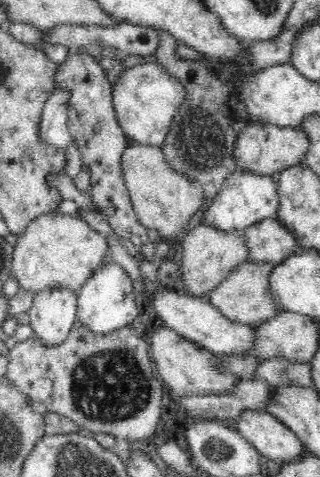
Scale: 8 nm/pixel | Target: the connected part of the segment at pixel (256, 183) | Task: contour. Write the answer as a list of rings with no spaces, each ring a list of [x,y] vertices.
[[[237,166],[227,175],[221,191],[214,196],[204,212],[204,222],[221,230],[243,231],[248,226],[268,218],[274,218],[280,210],[281,183],[278,176],[257,174]]]

